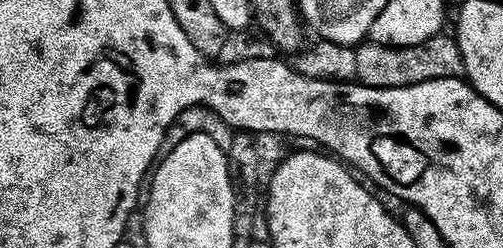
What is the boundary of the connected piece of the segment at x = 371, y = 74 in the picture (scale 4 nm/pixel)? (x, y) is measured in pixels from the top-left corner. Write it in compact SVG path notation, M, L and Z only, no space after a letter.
M456 36L433 37L425 45L393 49L391 46L365 43L357 49L357 74L360 84L372 89L402 89L419 83L431 83L435 79L461 77L465 63Z

